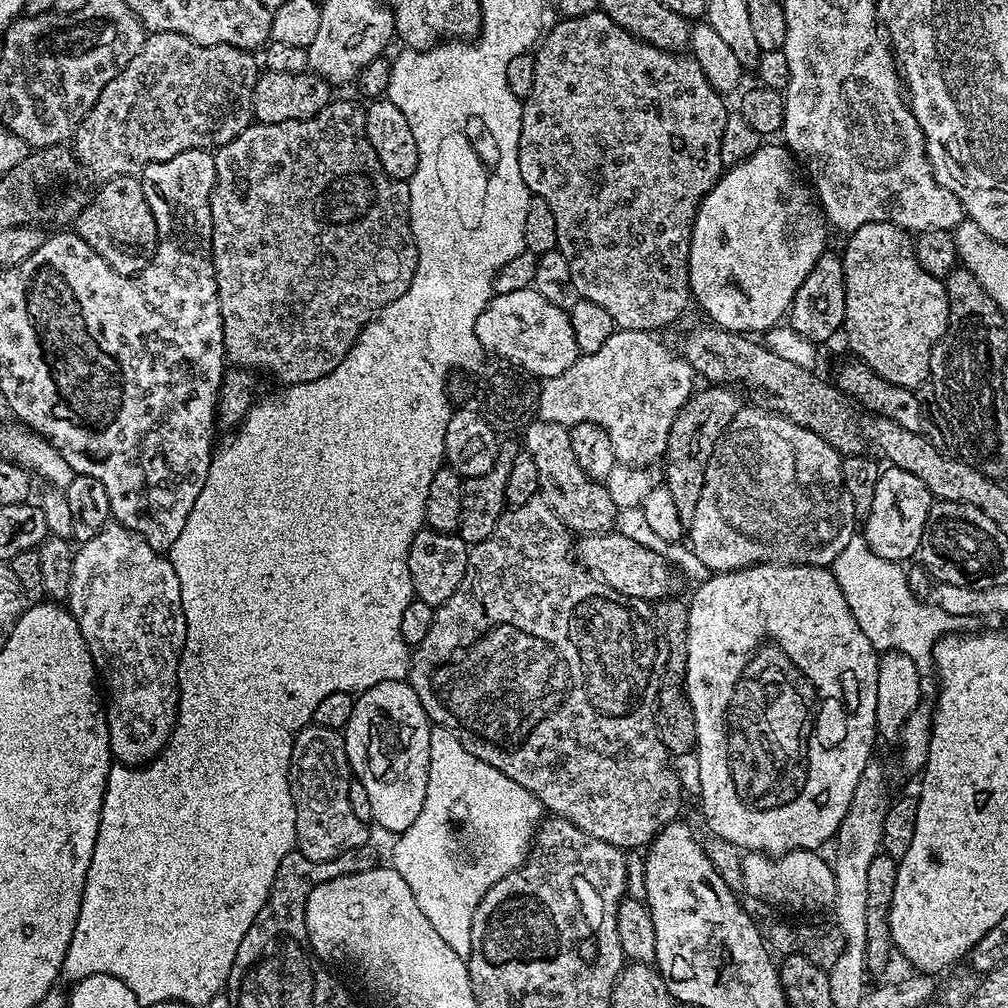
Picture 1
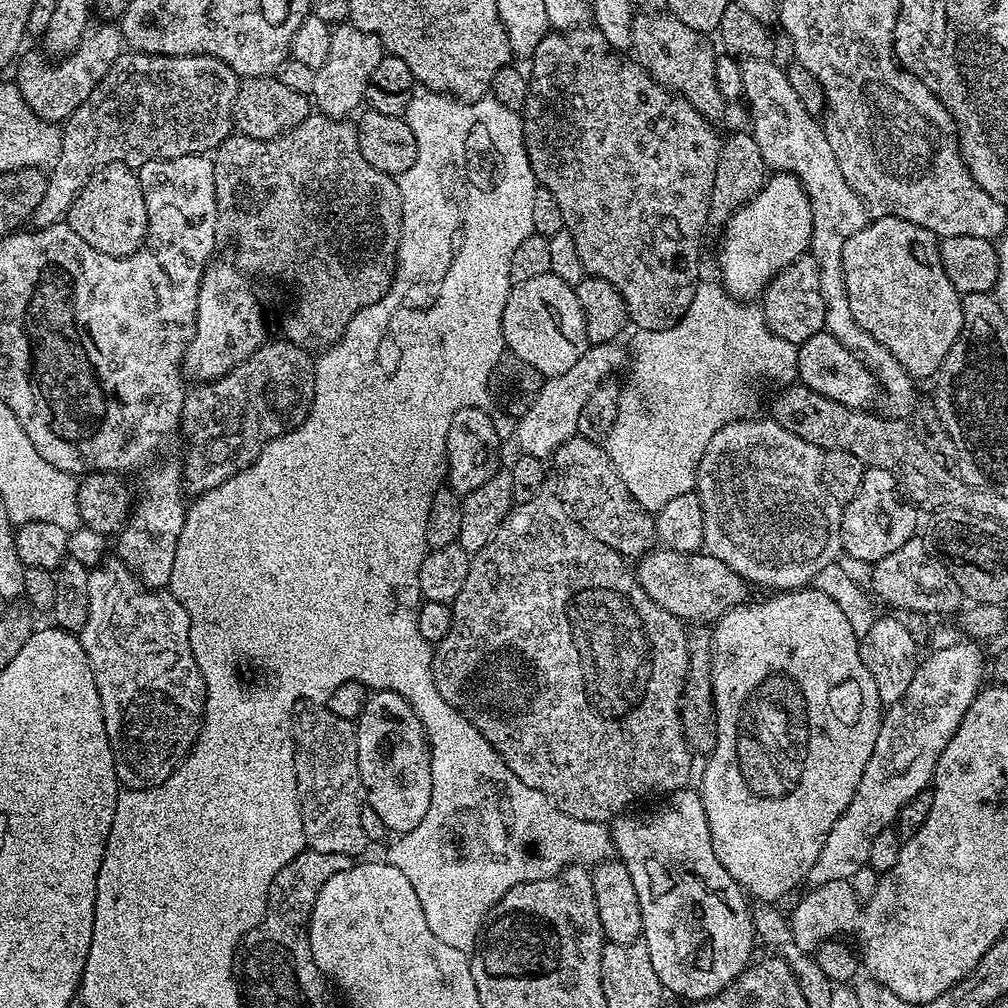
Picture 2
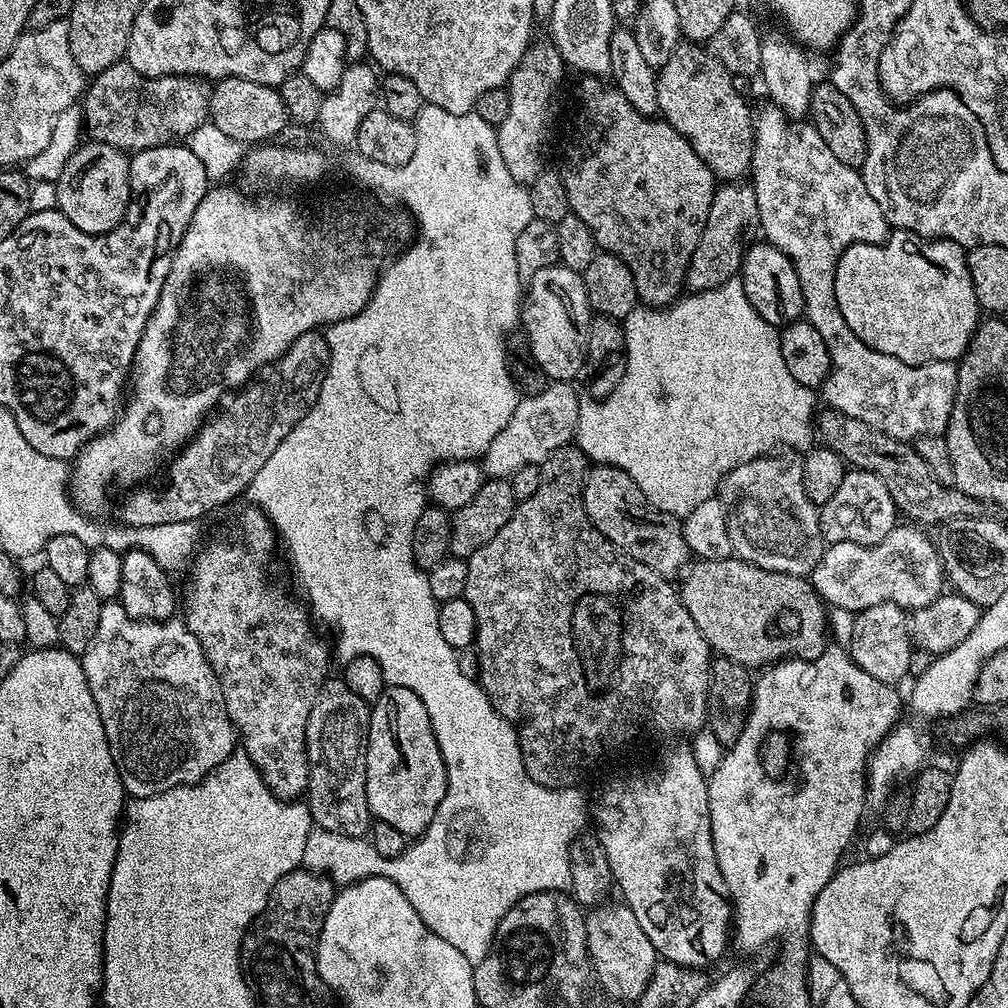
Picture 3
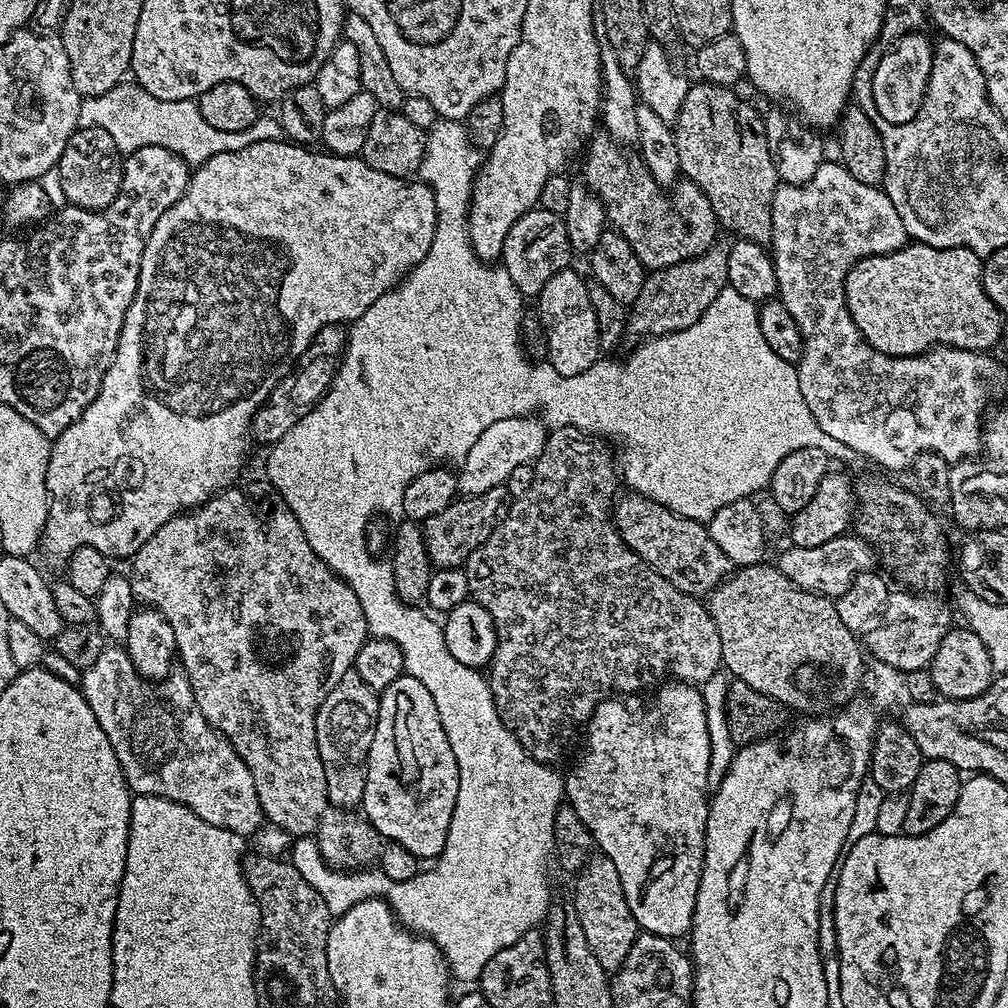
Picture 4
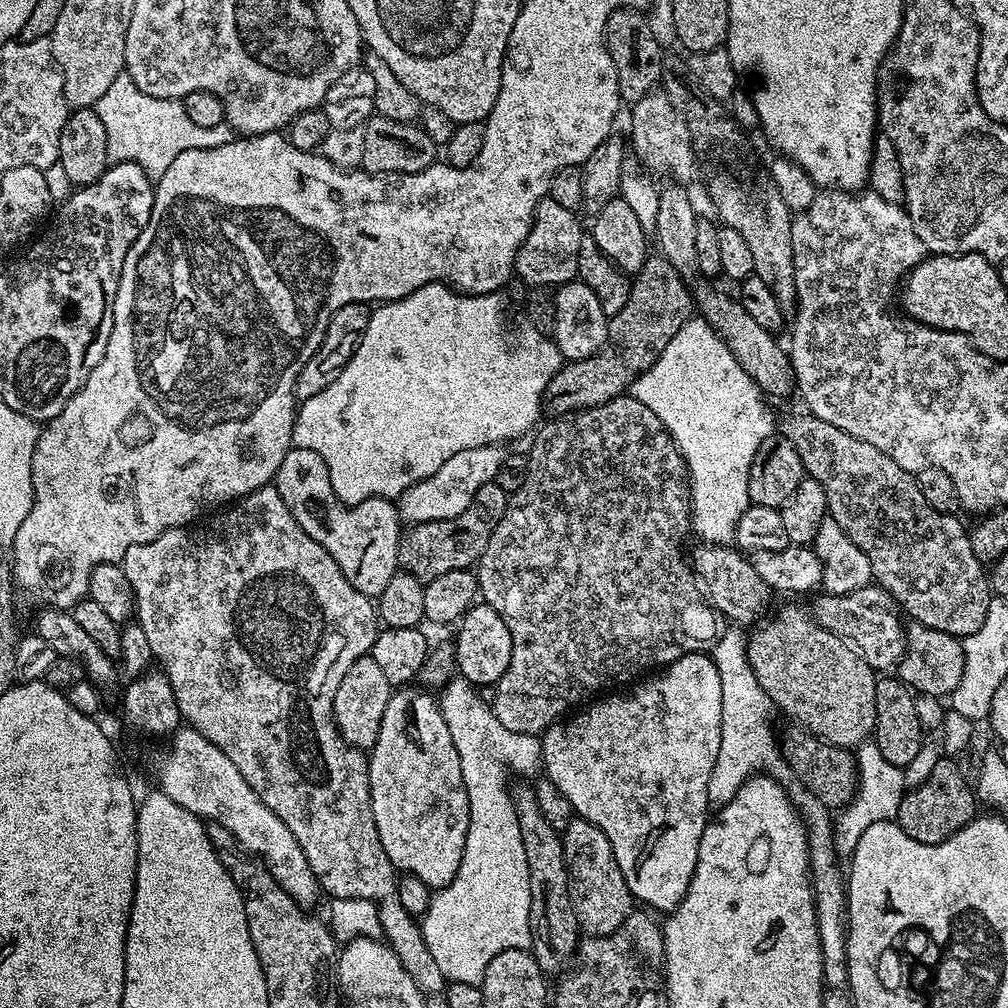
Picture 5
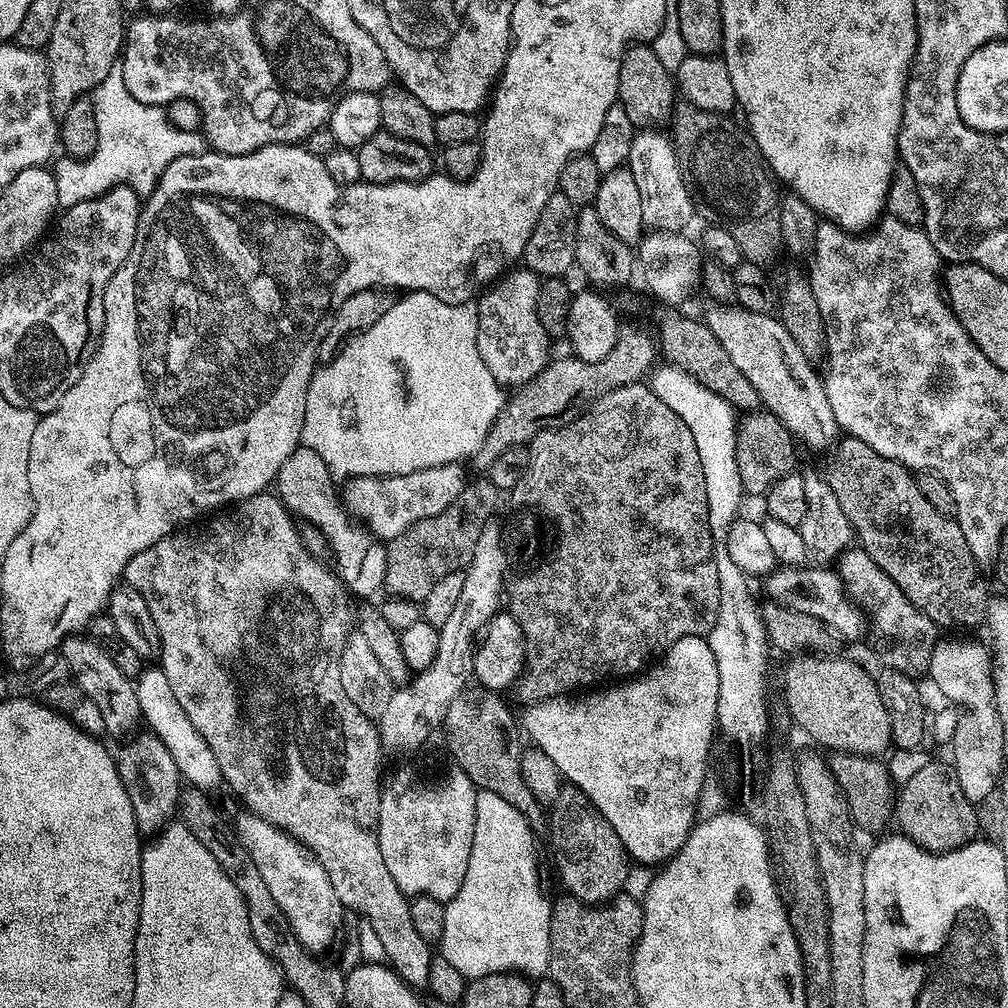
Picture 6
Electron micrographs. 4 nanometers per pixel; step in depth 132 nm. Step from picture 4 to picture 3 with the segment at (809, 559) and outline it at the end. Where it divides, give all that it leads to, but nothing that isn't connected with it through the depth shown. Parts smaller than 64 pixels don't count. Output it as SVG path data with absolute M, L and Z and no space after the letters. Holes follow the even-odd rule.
M901 523L882 542L877 544L859 544L858 542L838 542L828 544L822 558L814 566L810 577L812 587L819 594L825 605L841 608L844 612L855 614L866 610L870 606L878 606L882 602L890 602L894 606L905 610L915 610L922 606L930 606L945 591L946 577L944 563L940 560L940 551L937 545L928 538L919 527Z

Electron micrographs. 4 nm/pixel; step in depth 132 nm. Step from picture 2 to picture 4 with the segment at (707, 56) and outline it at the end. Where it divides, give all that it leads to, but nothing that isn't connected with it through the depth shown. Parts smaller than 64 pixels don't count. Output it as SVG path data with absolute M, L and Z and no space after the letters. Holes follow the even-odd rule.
M696 82L689 87L682 110L674 122L678 162L681 173L710 198L719 227L729 228L741 240L753 240L768 246L772 242L772 203L778 187L776 167L770 158L766 142L763 115L752 104L747 104L732 88L720 84Z

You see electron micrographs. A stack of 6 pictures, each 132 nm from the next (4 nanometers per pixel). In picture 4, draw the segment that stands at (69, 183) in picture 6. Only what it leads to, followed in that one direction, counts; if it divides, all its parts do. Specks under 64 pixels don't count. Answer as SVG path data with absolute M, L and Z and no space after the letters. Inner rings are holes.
M121 82L106 94L81 99L80 124L106 130L122 154L142 146L162 146L178 154L190 166L205 164L214 154L237 152L254 142L278 140L284 136L279 119L275 115L264 114L257 115L246 130L214 130L214 126L202 118L202 110L196 100L159 100L135 82Z

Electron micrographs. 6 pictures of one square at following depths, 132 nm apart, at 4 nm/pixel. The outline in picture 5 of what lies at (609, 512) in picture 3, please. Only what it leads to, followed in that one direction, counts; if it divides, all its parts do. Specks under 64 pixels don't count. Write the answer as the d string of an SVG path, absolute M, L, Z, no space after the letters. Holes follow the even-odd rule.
M700 542L697 545L697 548L690 552L690 563L708 603L720 613L721 617L737 625L745 626L744 624L752 623L755 625L769 611L768 603L774 599L774 593L755 572L751 559L746 558L745 553L735 547L725 544Z

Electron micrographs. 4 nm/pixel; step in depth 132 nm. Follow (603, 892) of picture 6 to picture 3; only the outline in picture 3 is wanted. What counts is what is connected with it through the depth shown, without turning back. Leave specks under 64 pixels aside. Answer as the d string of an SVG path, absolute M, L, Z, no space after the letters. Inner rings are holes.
M623 902L612 903L601 903L587 913L584 925L588 958L592 961L592 971L605 997L613 1001L616 999L636 1002L650 982L658 957L650 938L646 938L646 930L638 926L634 910L630 910Z

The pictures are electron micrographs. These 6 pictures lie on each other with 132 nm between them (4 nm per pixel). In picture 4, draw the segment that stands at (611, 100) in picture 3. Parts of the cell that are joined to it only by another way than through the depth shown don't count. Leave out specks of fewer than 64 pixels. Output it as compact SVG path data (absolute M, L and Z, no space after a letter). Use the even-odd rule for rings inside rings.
M603 130L597 131L595 135L593 135L592 139L588 141L586 145L586 151L583 153L583 156L584 156L584 176L582 176L583 183L587 184L588 187L591 188L593 192L595 192L596 196L604 203L604 212L605 214L608 215L609 225L611 225L611 227L615 229L615 231L620 232L622 236L626 238L626 242L630 242L630 250L634 250L634 254L638 254L638 262L642 262L642 266L644 267L645 270L651 269L653 267L653 264L655 264L656 268L665 268L666 266L674 266L675 264L677 264L678 262L682 262L683 260L693 260L694 257L700 256L703 252L706 251L707 248L713 247L713 245L717 243L716 232L718 233L718 221L716 215L714 214L714 206L710 206L710 198L706 198L706 194L702 194L702 190L698 190L698 186L694 182L690 182L689 180L687 180L687 178L681 179L679 183L677 183L675 187L673 187L671 191L669 191L673 192L670 193L669 196L667 196L667 194L664 193L667 191L665 191L662 185L658 181L656 181L656 179L650 174L650 170L647 168L646 165L644 165L644 161L640 159L639 155L637 155L635 151L629 150L627 147L625 147L625 145L616 143L616 141L613 140L612 137L609 136L608 133ZM652 224L656 224L656 262L654 262L653 264L652 264Z

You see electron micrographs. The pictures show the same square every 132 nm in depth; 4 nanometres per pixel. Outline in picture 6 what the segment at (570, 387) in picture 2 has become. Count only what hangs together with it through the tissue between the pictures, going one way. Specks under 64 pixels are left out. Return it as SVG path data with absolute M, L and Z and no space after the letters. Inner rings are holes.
M463 463L443 464L401 476L353 476L342 488L342 504L373 537L387 542L422 518L442 514L462 494L466 483Z

